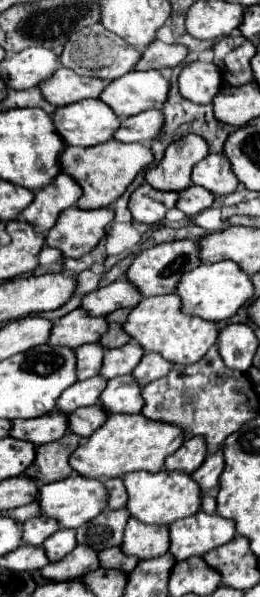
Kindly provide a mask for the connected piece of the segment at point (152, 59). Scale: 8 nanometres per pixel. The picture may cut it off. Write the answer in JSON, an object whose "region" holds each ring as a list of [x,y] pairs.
{"region":[[[160,40],[152,42],[146,50],[142,60],[136,64],[136,70],[160,70],[160,68],[174,68],[188,56],[188,48],[182,44],[164,44]]]}

